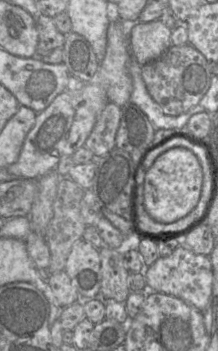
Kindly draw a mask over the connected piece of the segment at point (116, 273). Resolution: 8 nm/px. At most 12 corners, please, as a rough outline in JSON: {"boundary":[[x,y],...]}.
{"boundary":[[103,246],[100,296],[125,303],[129,271],[121,250]]}

